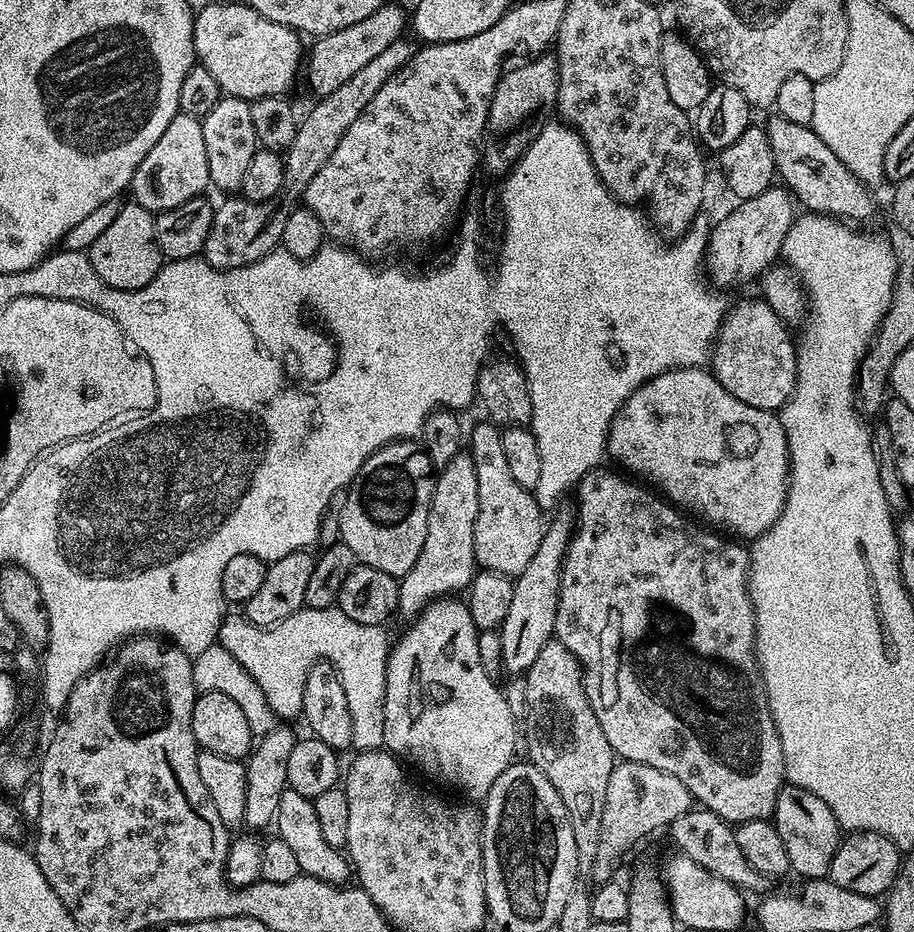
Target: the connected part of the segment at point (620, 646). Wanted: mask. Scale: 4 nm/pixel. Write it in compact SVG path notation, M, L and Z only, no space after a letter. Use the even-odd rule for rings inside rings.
M593 470L586 473L574 489L574 497L576 496L574 531L564 555L564 565L560 575L555 639L562 641L566 650L570 650L570 654L578 658L584 673L586 698L594 710L594 718L598 718L598 726L602 726L606 742L610 742L613 753L621 761L642 762L658 770L666 770L666 774L674 774L682 781L682 786L690 790L693 801L699 807L718 814L733 826L751 820L769 819L776 811L778 794L786 783L784 747L768 705L764 680L760 676L760 667L756 661L756 615L748 593L749 549L735 539L725 538L712 530L705 530L699 523L689 519L683 511L673 507L667 499L661 498L655 491L645 487L643 483L633 482L619 471L616 471L617 473L604 471Z

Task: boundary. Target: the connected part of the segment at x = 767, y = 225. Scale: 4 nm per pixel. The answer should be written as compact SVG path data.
M773 186L754 198L740 200L740 208L726 213L717 224L711 225L704 266L717 289L729 290L739 284L748 284L752 279L753 283L765 269L777 263L794 219L792 204L793 197L783 187Z

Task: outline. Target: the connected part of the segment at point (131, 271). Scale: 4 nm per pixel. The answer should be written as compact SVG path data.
M121 203L118 218L110 222L110 226L87 253L94 270L98 270L98 278L102 278L102 282L111 288L133 292L146 286L158 274L162 263L156 241L156 216L138 203Z

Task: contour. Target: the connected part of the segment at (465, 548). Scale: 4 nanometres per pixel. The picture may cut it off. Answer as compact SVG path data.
M459 454L448 463L445 468L439 469L438 475L435 477L432 486L432 505L430 506L430 514L426 522L426 542L422 542L422 550L418 553L418 562L414 562L414 566L406 575L399 577L398 583L400 585L400 601L396 607L397 613L402 617L405 616L405 621L411 622L419 616L422 609L428 604L433 604L435 600L442 600L451 597L453 594L460 594L467 589L472 582L472 577L478 571L476 562L476 555L474 554L474 522L478 518L478 474L474 474L474 462L472 457L467 454Z

